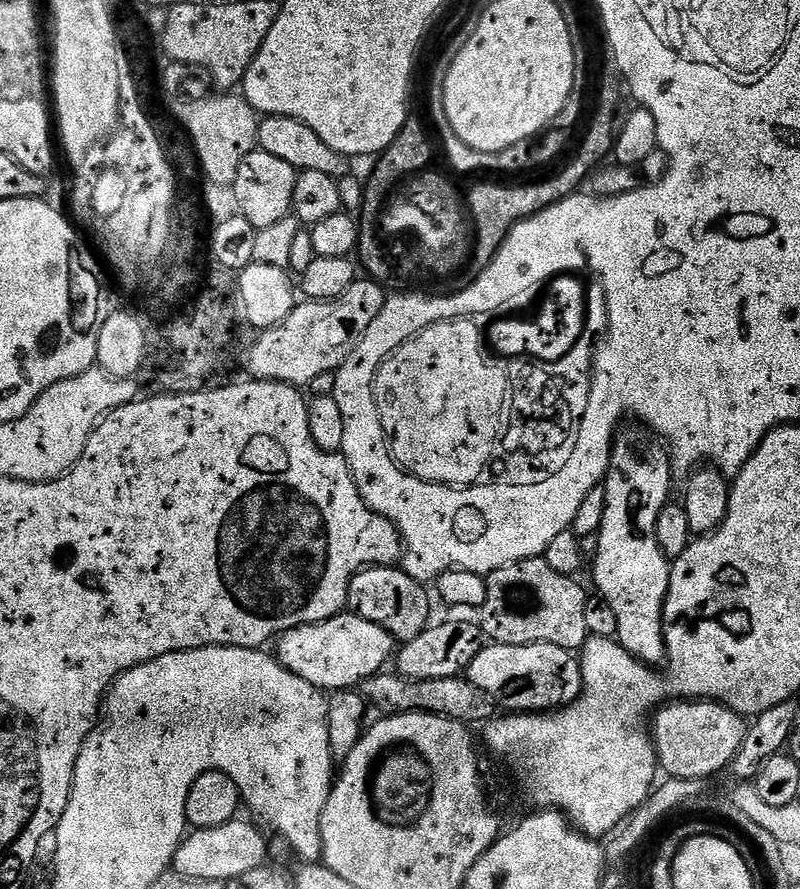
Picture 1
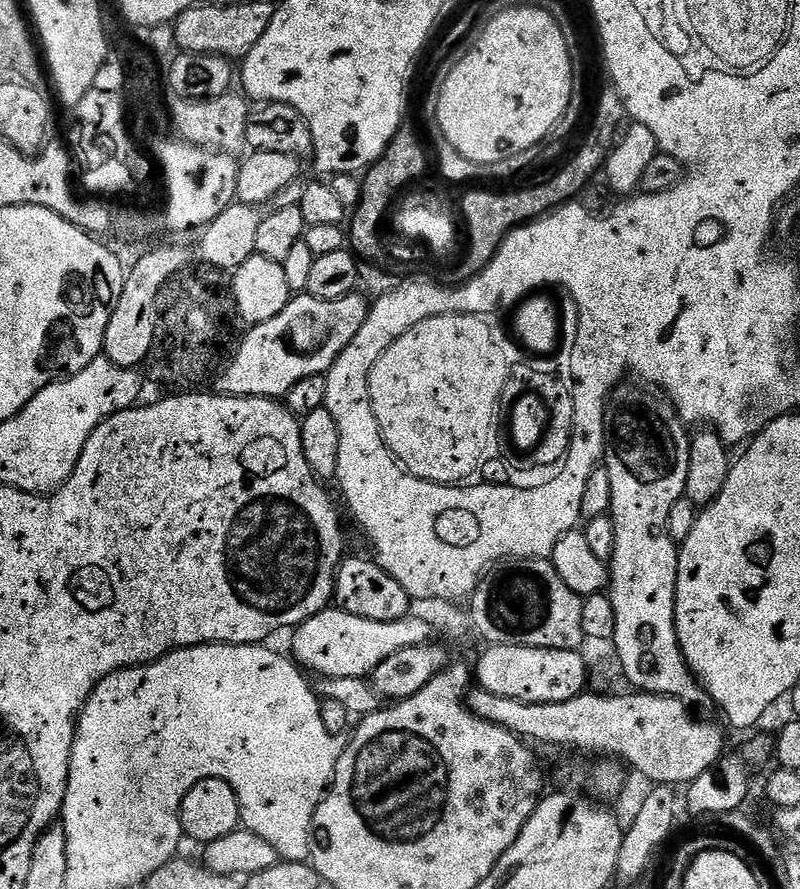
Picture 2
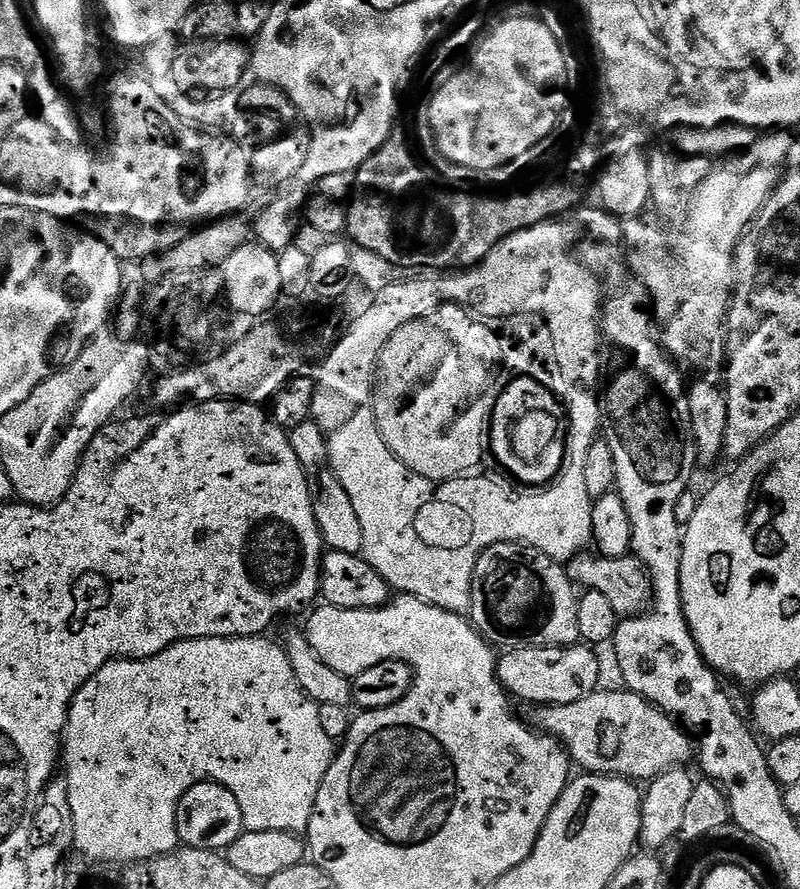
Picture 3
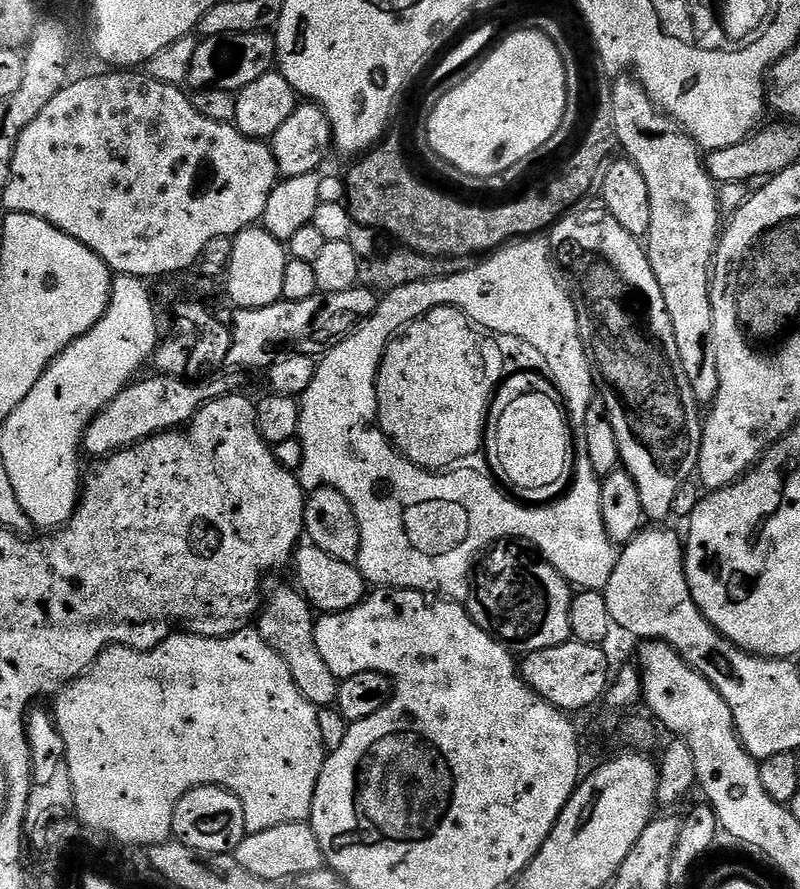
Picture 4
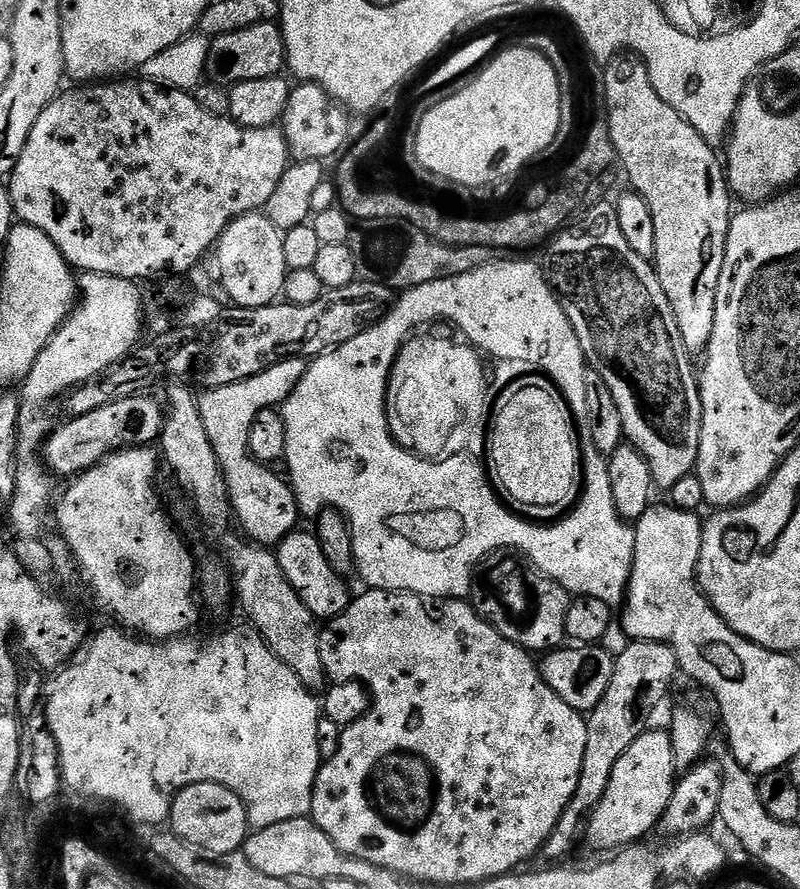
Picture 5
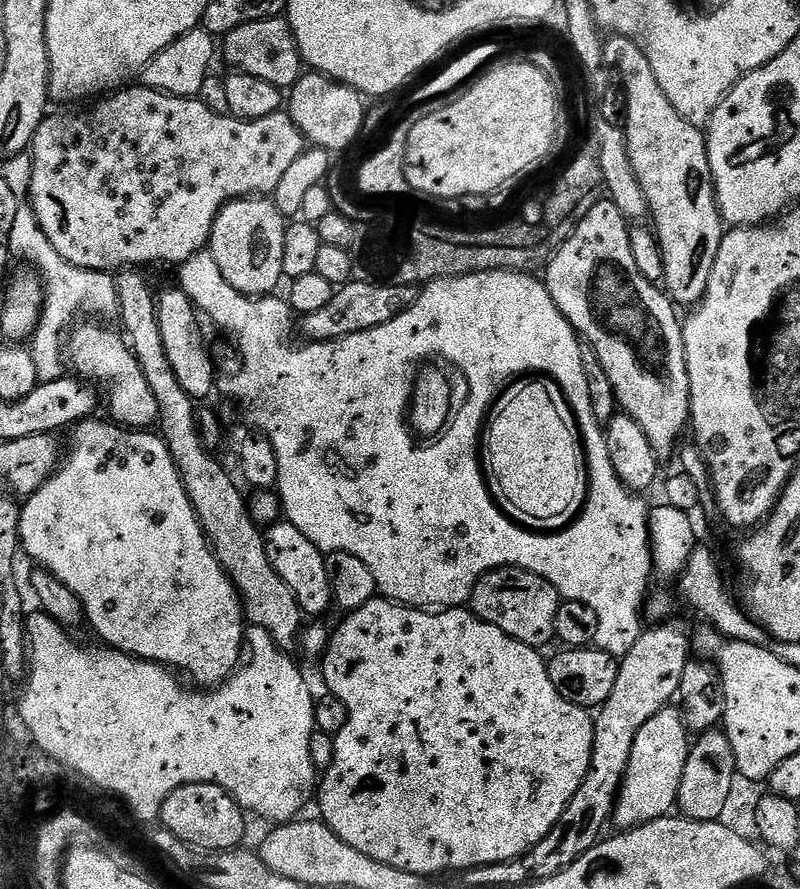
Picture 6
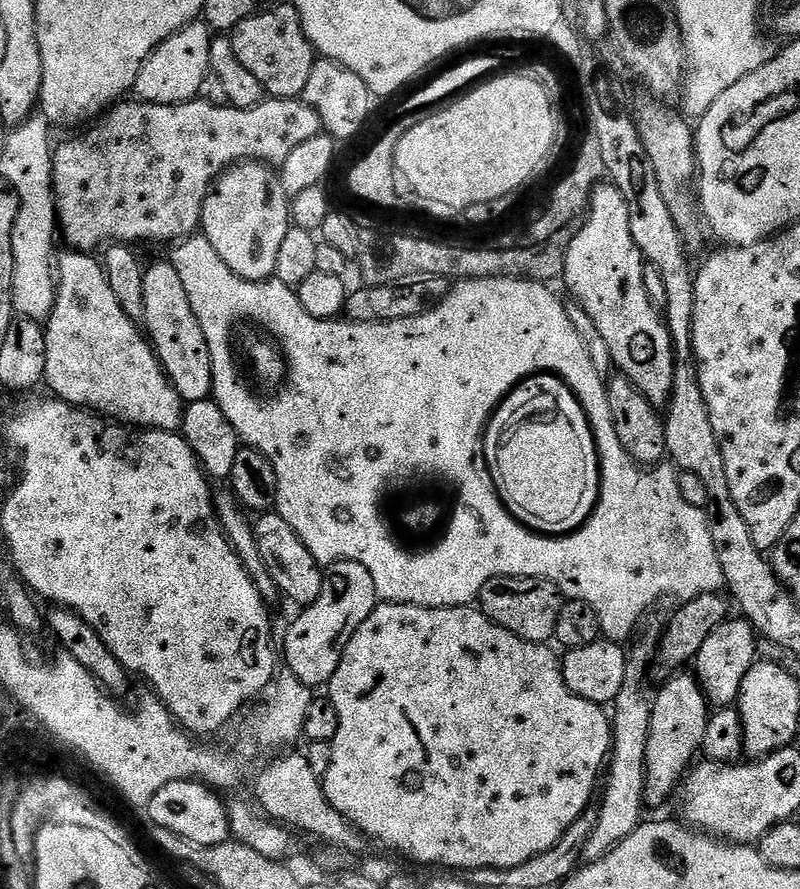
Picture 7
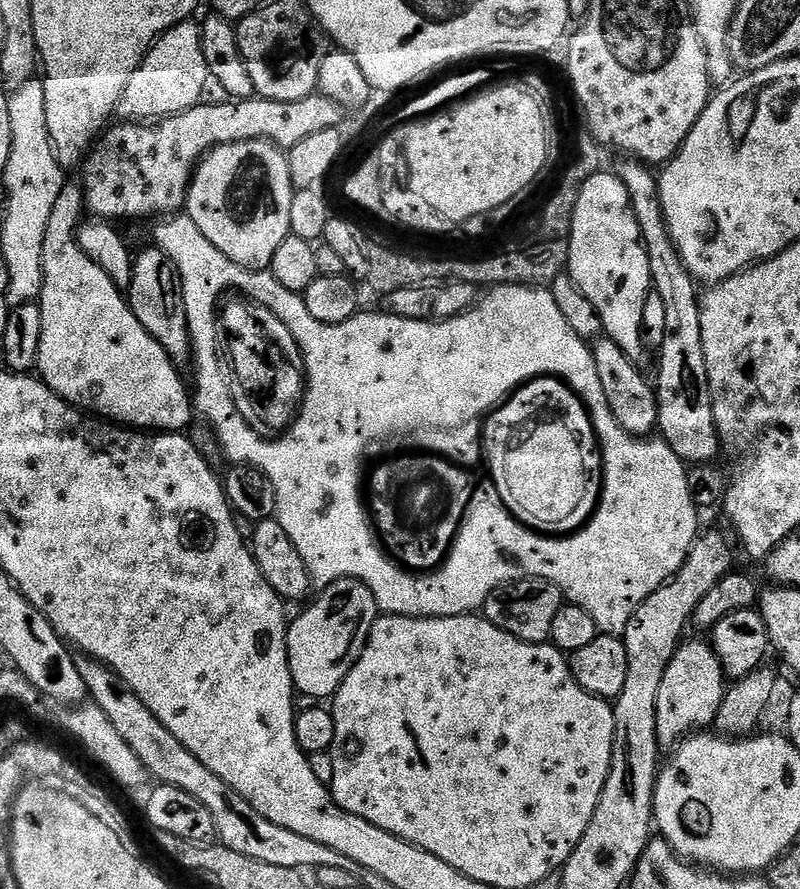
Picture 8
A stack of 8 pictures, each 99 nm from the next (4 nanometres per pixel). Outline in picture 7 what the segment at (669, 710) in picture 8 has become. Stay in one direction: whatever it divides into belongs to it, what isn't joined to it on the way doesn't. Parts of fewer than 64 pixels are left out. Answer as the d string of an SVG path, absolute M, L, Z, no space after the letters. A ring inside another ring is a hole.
M681 670L667 677L663 683L660 693L652 700L652 721L646 742L644 802L649 809L666 803L671 798L672 791L681 787L690 765L697 759L696 752L698 756L704 747L710 715L708 699L691 671Z

